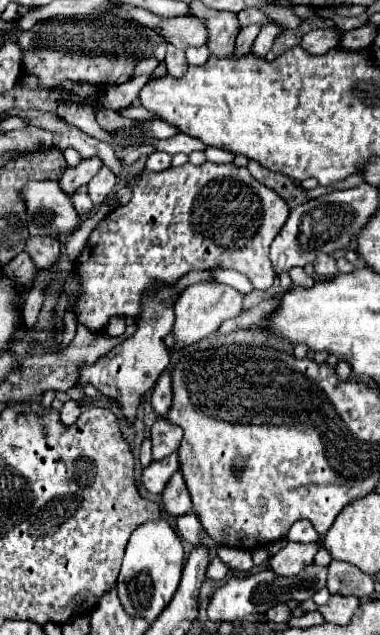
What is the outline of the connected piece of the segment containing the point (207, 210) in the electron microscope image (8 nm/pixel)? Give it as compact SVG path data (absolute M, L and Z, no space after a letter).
M204 162L200 166L184 164L156 174L144 170L136 174L130 184L134 184L132 200L114 208L114 212L96 226L74 264L74 272L80 278L80 298L74 304L78 322L88 326L92 332L104 332L110 316L136 316L140 312L142 292L152 282L172 284L190 270L222 266L248 276L256 290L268 290L272 286L274 272L268 260L268 250L274 236L278 236L286 224L290 208L272 188L254 180L246 168L212 162Z

